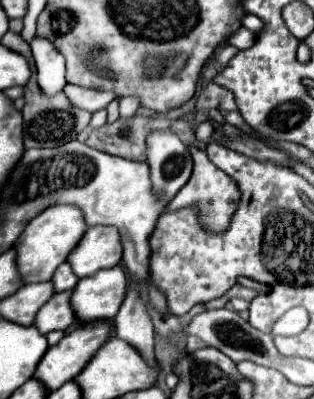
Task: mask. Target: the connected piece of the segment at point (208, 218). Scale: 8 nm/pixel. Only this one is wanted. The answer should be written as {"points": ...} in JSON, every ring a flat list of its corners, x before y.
{"points":[[190,146,190,152,192,152,192,158,194,158,194,172,192,172,190,180,184,184,184,188,172,198,172,202,166,208,166,212,180,210,184,206,198,206,204,228,220,232,222,228,228,226,228,222,232,218,232,212,236,210,236,204,240,200,240,192,236,192,236,184,232,184,232,178,228,178,224,172,220,172,210,162,210,158,206,156,204,150,200,150,196,146]]}

